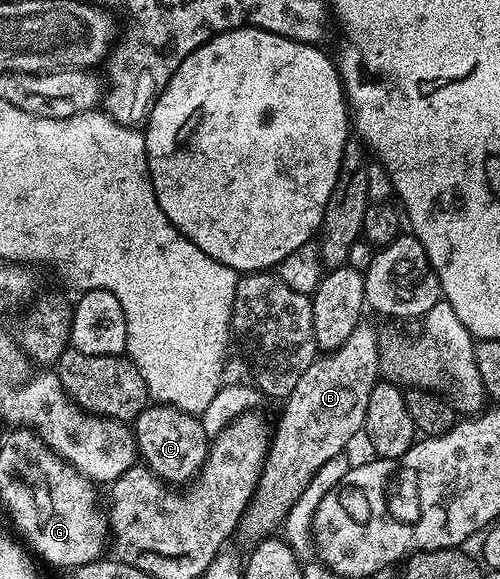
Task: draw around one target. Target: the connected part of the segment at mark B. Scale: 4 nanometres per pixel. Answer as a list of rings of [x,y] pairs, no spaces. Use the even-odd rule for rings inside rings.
[[[362,321],[339,349],[314,359],[284,400],[285,409],[271,439],[272,450],[281,454],[278,465],[292,468],[295,463],[296,469],[318,471],[327,461],[338,458],[344,452],[341,450],[356,435],[362,434],[367,401],[371,389],[379,381],[380,369],[379,334],[369,321]],[[293,459],[297,461],[293,463]]]

